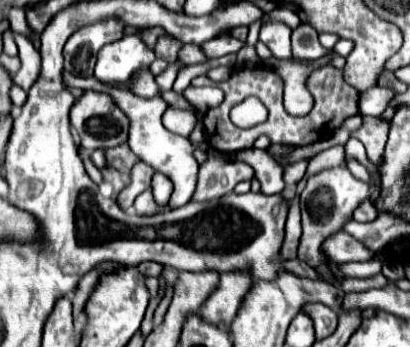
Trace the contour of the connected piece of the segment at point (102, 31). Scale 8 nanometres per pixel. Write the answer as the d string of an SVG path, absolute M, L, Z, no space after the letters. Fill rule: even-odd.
M102 19L80 27L64 47L64 69L72 75L94 75L94 63L98 51L112 41L118 41L124 33L124 23L118 19Z

